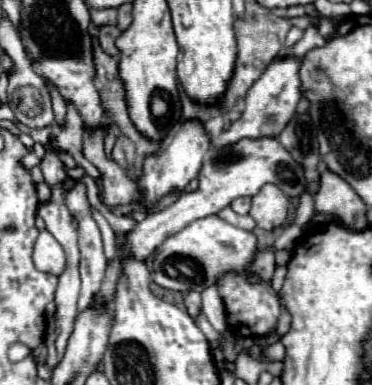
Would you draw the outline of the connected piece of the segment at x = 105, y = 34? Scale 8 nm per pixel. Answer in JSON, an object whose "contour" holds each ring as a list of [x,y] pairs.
{"contour":[[[102,26],[100,28],[100,44],[102,44],[104,52],[110,54],[110,56],[114,56],[114,58],[120,56],[120,50],[114,44],[118,36],[120,36],[120,30],[116,26]]]}

